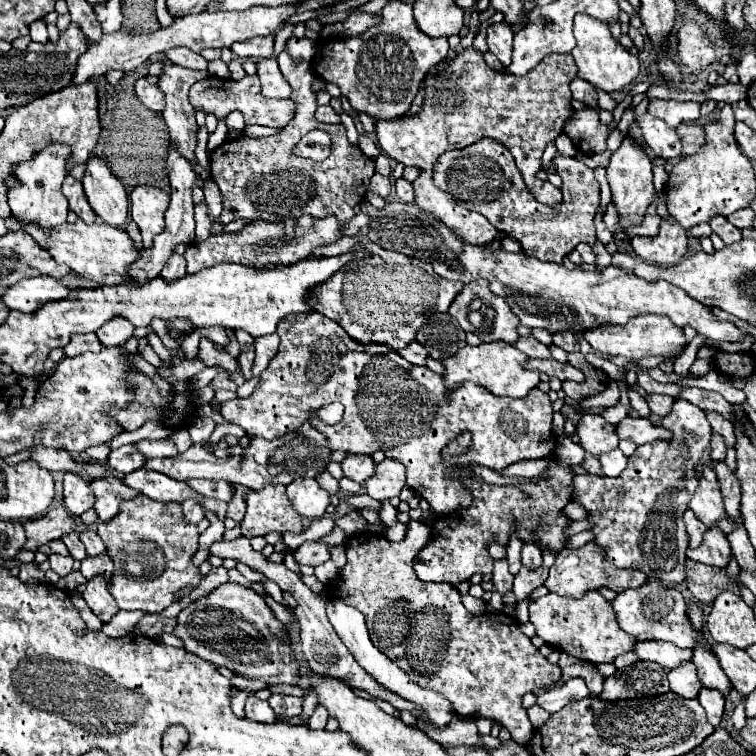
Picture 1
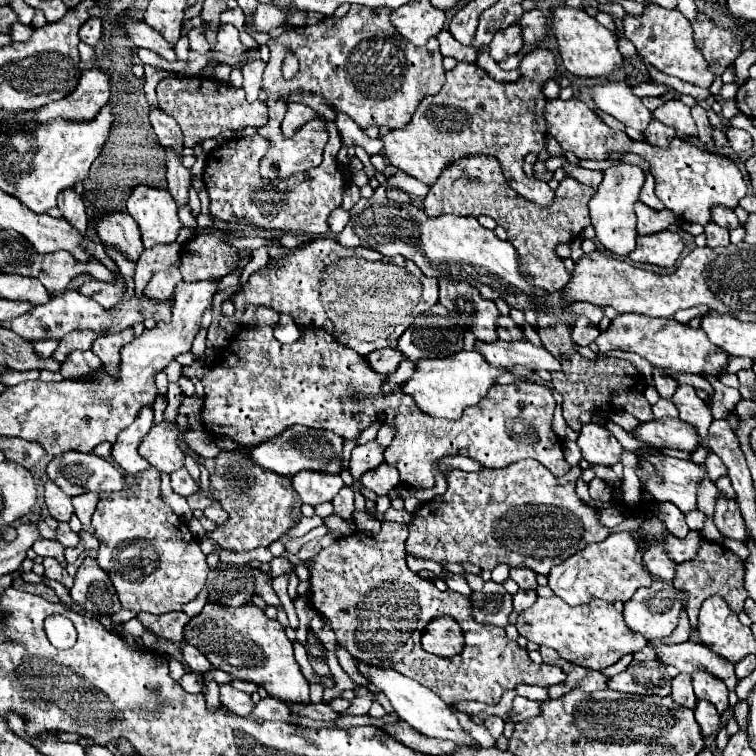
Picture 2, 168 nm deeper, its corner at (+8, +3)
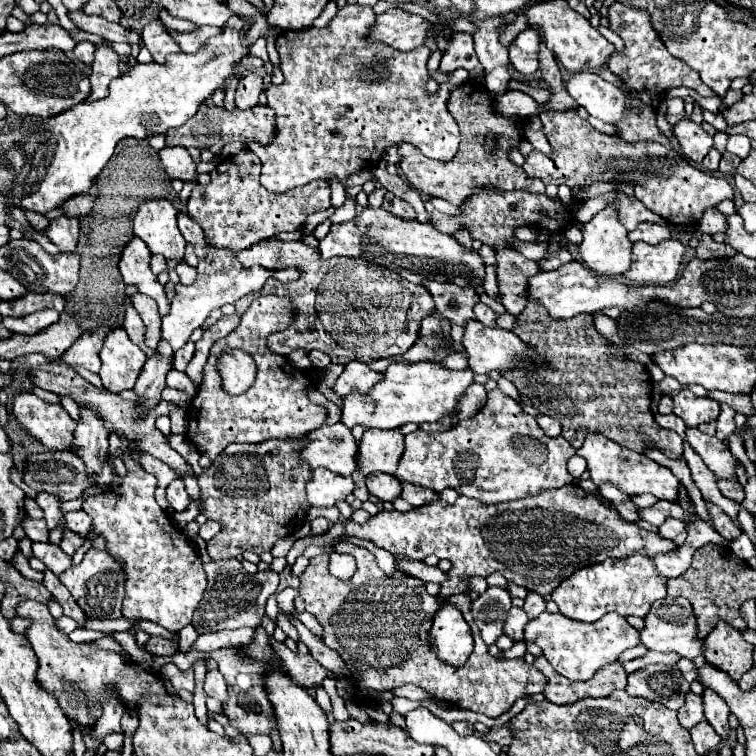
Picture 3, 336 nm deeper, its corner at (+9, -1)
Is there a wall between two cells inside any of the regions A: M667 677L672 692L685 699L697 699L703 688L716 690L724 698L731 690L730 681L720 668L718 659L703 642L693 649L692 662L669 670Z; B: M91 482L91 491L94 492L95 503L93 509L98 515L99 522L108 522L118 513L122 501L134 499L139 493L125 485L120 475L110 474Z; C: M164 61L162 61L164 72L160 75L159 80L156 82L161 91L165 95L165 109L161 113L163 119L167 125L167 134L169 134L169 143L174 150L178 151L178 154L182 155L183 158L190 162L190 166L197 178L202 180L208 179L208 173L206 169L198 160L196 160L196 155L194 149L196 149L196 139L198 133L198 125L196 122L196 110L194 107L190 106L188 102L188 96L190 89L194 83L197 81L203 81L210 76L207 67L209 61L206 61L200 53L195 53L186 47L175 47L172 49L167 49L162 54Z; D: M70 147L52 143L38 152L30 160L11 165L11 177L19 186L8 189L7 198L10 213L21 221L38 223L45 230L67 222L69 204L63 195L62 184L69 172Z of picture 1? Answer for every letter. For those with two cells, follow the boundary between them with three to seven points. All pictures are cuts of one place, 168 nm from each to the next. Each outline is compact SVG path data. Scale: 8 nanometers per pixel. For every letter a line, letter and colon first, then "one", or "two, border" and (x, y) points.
A: two, border (692, 662), (698, 681), (703, 687)
B: one
C: two, border (164, 60), (167, 59), (183, 67), (206, 70)
D: one

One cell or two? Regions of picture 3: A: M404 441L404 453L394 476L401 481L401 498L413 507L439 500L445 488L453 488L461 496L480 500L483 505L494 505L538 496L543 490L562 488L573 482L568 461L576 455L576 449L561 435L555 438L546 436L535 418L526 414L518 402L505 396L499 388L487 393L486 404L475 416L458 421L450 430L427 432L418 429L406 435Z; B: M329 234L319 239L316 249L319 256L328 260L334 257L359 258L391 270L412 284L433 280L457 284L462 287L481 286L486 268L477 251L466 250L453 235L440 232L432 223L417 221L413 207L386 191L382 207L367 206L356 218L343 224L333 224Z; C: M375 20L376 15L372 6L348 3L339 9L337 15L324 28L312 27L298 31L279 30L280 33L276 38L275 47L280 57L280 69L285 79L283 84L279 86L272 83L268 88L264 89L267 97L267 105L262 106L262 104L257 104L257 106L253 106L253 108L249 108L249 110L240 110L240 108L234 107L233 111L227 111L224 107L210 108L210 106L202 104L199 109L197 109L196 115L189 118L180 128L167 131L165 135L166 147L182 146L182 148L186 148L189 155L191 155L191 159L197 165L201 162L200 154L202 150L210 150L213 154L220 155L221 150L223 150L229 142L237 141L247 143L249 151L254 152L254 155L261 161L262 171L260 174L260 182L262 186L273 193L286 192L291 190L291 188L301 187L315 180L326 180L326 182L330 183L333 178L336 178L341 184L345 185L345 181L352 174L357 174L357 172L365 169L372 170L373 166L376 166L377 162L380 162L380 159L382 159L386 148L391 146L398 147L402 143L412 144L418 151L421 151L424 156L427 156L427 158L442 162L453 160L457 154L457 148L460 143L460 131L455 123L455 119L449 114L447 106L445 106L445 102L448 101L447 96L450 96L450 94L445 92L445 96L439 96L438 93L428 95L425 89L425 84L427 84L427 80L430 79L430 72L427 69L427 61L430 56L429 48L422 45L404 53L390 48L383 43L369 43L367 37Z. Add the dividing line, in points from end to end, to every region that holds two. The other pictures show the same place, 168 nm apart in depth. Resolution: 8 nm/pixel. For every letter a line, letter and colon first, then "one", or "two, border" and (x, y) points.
A: two, border (401, 481), (418, 483), (422, 486), (432, 487), (440, 492)
B: two, border (381, 207), (395, 216), (412, 220), (416, 219)
C: two, border (267, 105), (275, 113), (276, 131), (273, 139), (265, 145), (251, 141), (247, 144)

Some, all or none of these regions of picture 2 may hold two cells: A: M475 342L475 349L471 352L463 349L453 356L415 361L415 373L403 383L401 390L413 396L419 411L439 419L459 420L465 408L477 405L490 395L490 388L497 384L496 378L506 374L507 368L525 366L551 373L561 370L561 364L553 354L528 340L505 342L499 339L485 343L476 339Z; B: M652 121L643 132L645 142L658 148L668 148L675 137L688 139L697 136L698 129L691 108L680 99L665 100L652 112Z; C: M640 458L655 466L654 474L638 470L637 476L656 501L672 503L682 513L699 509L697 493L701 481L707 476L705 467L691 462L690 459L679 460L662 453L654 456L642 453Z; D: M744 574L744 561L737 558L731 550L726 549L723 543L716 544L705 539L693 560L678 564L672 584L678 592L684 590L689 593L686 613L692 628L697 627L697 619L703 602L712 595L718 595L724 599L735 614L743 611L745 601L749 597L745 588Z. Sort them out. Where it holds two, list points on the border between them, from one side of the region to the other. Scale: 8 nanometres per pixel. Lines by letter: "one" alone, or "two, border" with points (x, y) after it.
A: two, border (474, 349), (490, 363), (505, 369)
B: two, border (653, 119), (658, 119), (672, 126), (677, 136)
C: one
D: one

